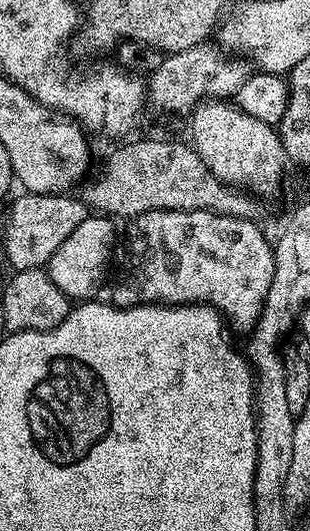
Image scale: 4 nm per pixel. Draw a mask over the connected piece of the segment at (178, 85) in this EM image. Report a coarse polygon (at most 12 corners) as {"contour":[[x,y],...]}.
{"contour":[[204,44],[166,55],[149,75],[152,103],[187,116],[230,99],[252,72]]}

